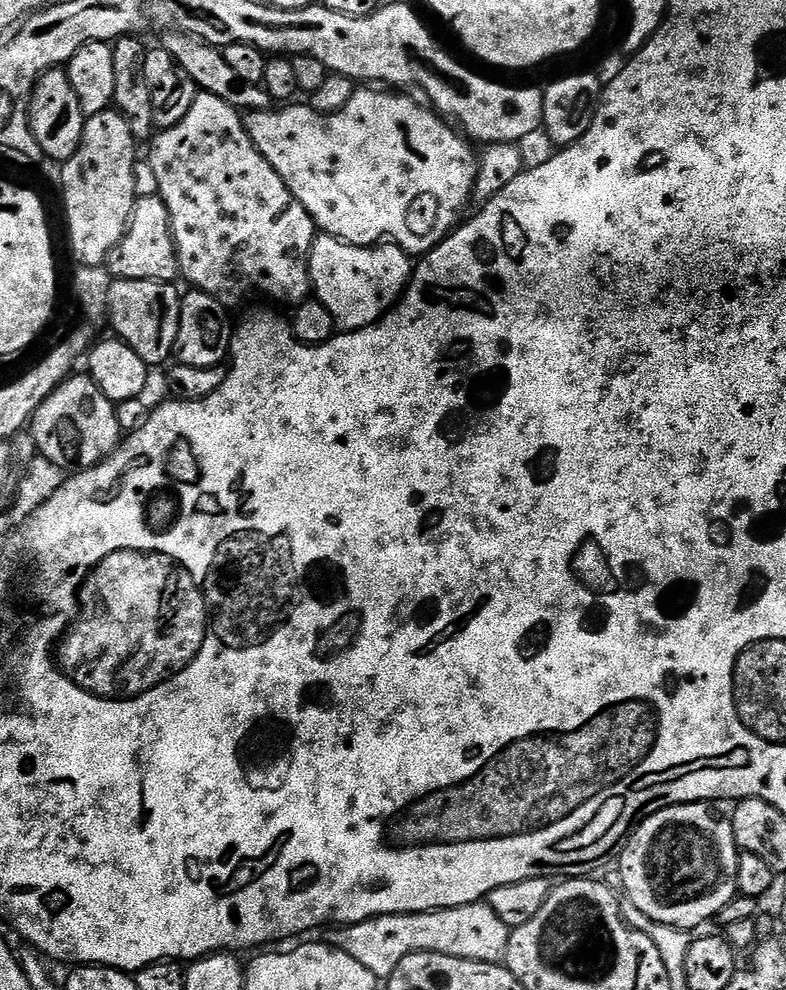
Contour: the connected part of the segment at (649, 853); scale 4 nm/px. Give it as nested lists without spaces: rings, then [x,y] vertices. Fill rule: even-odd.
[[[708,802],[675,804],[669,808],[658,810],[653,816],[647,816],[645,820],[639,821],[634,831],[629,835],[618,861],[618,869],[625,882],[624,892],[630,894],[630,899],[634,901],[634,906],[638,906],[638,910],[644,911],[650,918],[654,918],[654,922],[662,922],[666,926],[674,926],[675,928],[683,928],[685,930],[696,930],[699,924],[704,924],[707,920],[709,922],[715,921],[717,914],[722,910],[722,906],[726,906],[726,902],[730,902],[738,895],[736,890],[736,875],[738,874],[738,858],[741,851],[736,846],[731,819],[724,817],[723,820],[712,808],[715,807]]]

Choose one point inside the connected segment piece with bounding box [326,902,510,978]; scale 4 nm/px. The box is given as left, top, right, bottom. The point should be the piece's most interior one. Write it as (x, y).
(473, 932)

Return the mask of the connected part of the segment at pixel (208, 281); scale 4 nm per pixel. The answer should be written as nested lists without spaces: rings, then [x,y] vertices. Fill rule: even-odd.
[[[197,91],[186,118],[172,128],[157,131],[150,147],[146,159],[154,166],[158,194],[172,219],[180,276],[188,279],[195,291],[210,294],[221,302],[240,300],[251,292],[291,302],[309,295],[308,255],[318,235],[316,223],[306,214],[306,206],[290,194],[274,166],[262,158],[244,128],[244,116],[238,109],[214,94]]]

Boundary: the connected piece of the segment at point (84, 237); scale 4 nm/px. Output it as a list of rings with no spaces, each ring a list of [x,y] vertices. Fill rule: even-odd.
[[[109,110],[94,114],[84,121],[82,142],[69,160],[63,161],[58,188],[64,191],[64,216],[68,219],[68,244],[77,265],[101,267],[108,255],[124,240],[132,211],[138,199],[134,190],[134,166],[138,159],[138,141],[130,134],[130,126],[120,112]]]

